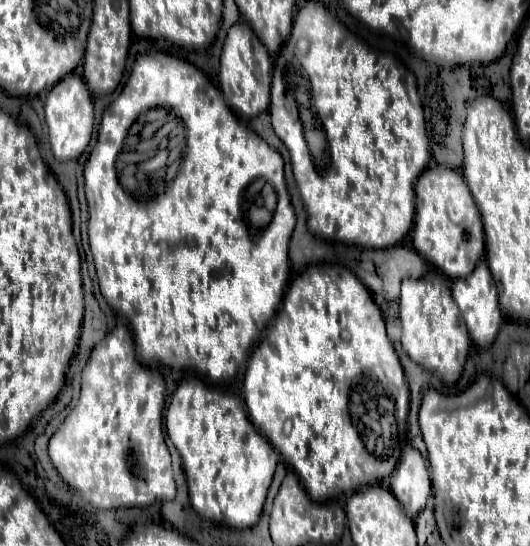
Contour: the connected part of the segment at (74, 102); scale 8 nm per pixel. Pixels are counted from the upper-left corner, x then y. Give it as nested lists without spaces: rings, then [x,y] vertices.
[[[76,73],[66,75],[52,91],[48,91],[44,101],[44,115],[48,125],[48,137],[50,137],[50,149],[56,157],[56,161],[70,161],[82,155],[82,151],[88,147],[92,137],[92,125],[94,125],[94,105],[92,97],[88,93],[88,87],[84,87],[82,77]]]

